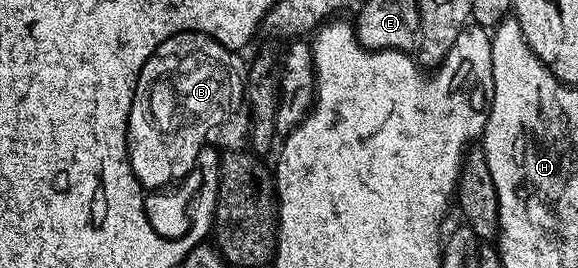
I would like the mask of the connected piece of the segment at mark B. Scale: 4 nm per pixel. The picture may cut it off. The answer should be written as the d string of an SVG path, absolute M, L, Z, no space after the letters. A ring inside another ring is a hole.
M181 34L172 37L171 40L164 40L154 50L154 54L150 54L150 58L142 66L140 77L136 83L136 100L138 107L133 106L128 115L128 161L130 166L135 170L135 178L132 184L136 184L136 196L140 196L140 212L144 215L144 224L148 224L152 236L156 236L156 240L168 240L168 244L176 244L176 240L184 240L184 236L188 236L188 232L192 232L194 222L196 220L196 207L200 204L200 195L204 193L204 174L194 174L188 176L181 182L177 188L160 188L163 184L168 184L171 180L180 180L192 167L196 164L196 155L203 150L207 144L213 144L219 150L240 150L245 147L248 138L248 125L250 123L248 98L246 95L246 60L240 56L239 51L222 46L218 41L213 40L210 36L203 34ZM140 156L150 163L145 168L140 168Z

